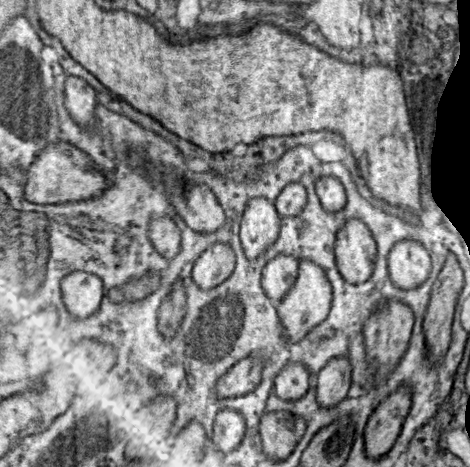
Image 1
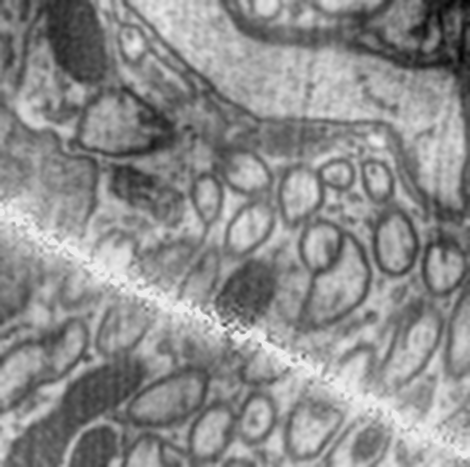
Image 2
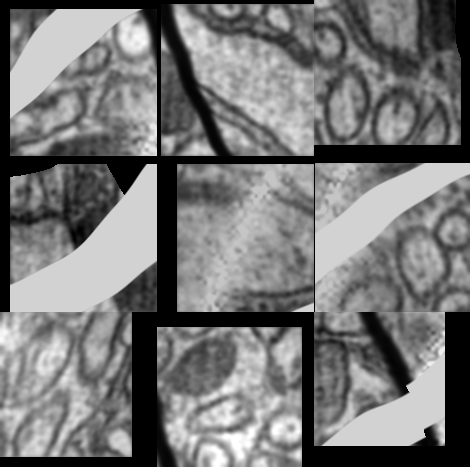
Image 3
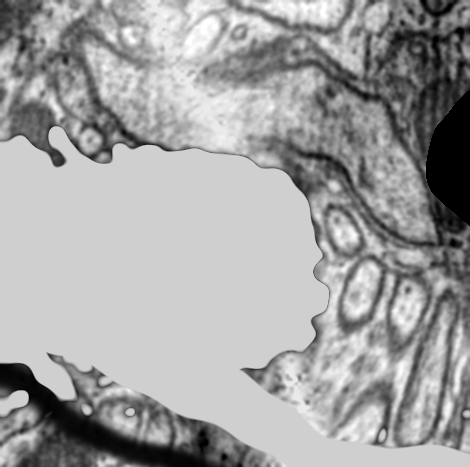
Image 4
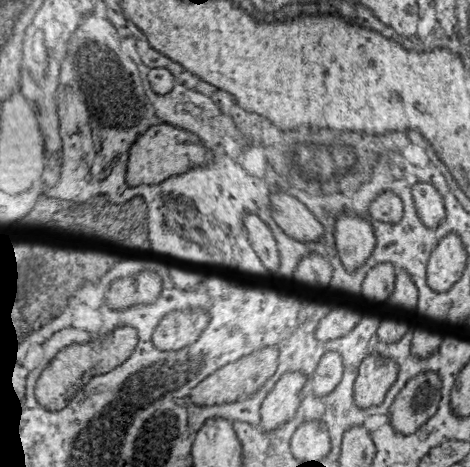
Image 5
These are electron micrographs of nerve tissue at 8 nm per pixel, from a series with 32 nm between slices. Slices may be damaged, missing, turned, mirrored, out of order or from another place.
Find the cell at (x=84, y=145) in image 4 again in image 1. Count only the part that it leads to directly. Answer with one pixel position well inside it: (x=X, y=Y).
(x=82, y=102)

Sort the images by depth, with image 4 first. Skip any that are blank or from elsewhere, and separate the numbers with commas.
4, 5, 2, 3, 1

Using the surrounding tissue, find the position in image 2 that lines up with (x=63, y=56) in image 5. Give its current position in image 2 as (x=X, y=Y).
(x=43, y=7)

